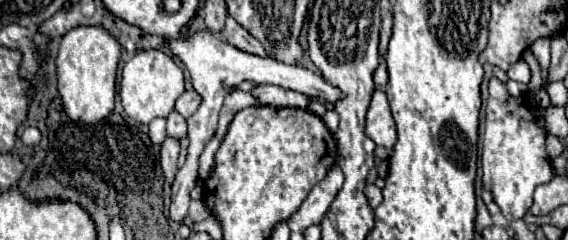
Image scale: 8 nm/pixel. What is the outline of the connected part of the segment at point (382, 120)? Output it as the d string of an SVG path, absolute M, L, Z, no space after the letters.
M375 91L369 111L367 111L367 135L377 143L387 149L393 149L397 143L397 131L395 131L395 121L389 111L389 103L383 91Z

